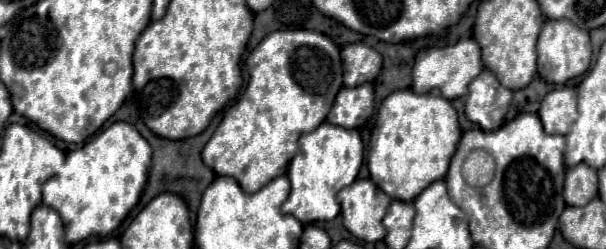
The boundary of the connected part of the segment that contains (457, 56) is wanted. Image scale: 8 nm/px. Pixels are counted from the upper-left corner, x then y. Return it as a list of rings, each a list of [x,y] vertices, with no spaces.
[[[460,39],[456,45],[440,47],[440,49],[422,49],[416,55],[414,71],[412,71],[412,89],[416,93],[440,91],[446,99],[456,99],[468,95],[470,81],[484,69],[480,59],[480,45],[474,39]]]

